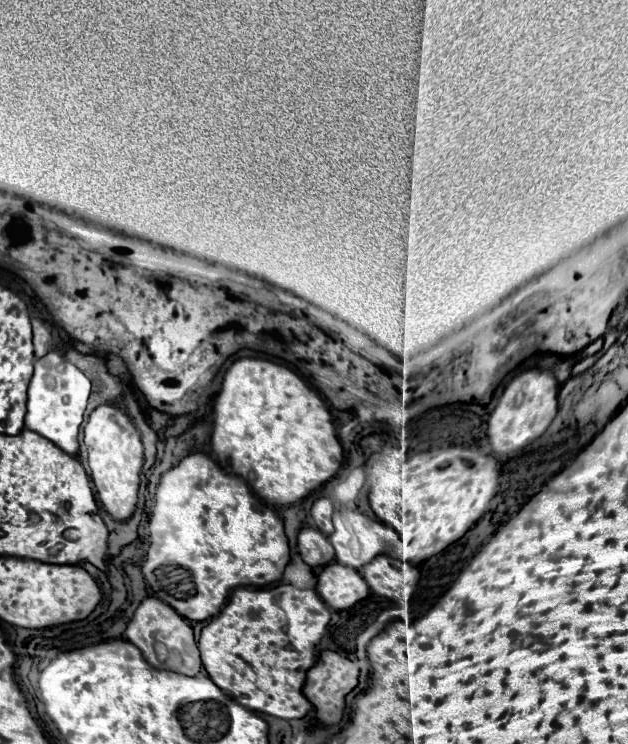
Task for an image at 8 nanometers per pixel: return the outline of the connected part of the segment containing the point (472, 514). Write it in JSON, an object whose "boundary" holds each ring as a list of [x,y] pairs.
{"boundary":[[[449,446],[449,448],[435,448],[421,454],[415,454],[415,458],[407,458],[405,462],[393,464],[393,456],[385,456],[385,464],[373,466],[373,470],[367,476],[369,482],[369,504],[375,512],[375,516],[383,522],[395,528],[399,536],[399,552],[401,558],[413,564],[419,564],[439,552],[443,552],[449,544],[457,542],[475,522],[487,512],[489,500],[497,494],[499,488],[499,466],[493,456],[483,456],[471,448],[465,446]]]}

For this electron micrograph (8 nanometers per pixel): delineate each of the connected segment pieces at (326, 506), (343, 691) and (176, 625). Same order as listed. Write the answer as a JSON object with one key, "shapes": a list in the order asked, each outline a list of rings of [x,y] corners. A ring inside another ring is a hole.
{"shapes":[[[[319,498],[319,500],[315,500],[315,504],[313,504],[313,508],[311,508],[311,516],[313,516],[317,528],[319,528],[325,536],[329,536],[329,534],[333,532],[333,522],[331,522],[333,510],[335,510],[335,506],[333,506],[333,502],[331,502],[329,498]]],[[[325,650],[319,662],[307,670],[307,682],[303,686],[303,694],[315,706],[315,714],[321,724],[333,726],[341,722],[343,710],[345,710],[345,696],[357,686],[357,676],[359,676],[359,668],[349,658],[333,650]]],[[[145,598],[139,604],[133,620],[127,624],[125,636],[143,652],[143,658],[153,668],[171,670],[185,676],[197,676],[201,672],[201,658],[193,636],[193,628],[185,622],[185,618],[181,618],[169,604],[161,602],[159,598]]]]}

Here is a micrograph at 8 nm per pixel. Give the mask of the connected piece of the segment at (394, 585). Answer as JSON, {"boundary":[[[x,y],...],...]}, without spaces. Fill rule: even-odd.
{"boundary":[[[377,556],[375,560],[371,560],[371,564],[361,568],[361,576],[367,580],[371,592],[375,592],[377,596],[385,596],[393,602],[403,600],[405,594],[403,562],[391,556]]]}

